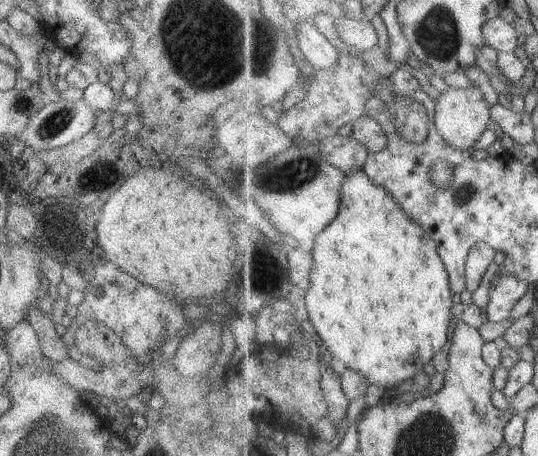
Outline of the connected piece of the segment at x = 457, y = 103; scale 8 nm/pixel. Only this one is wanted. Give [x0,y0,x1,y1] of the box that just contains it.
[437,87,492,151]

